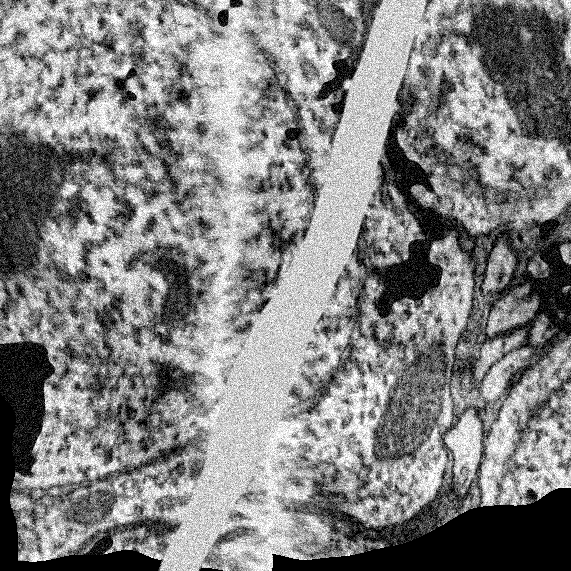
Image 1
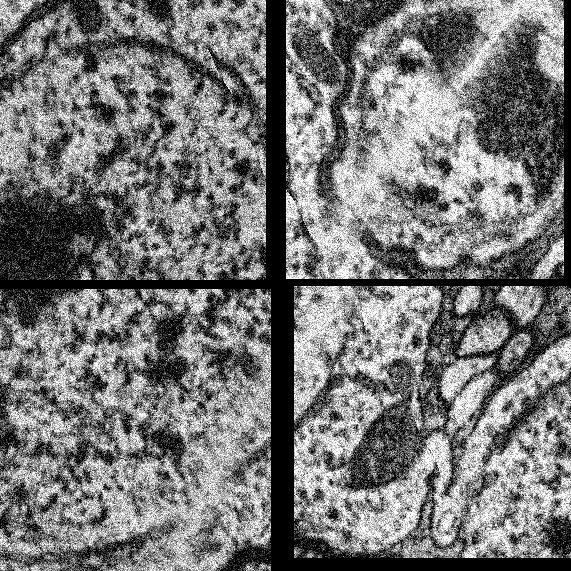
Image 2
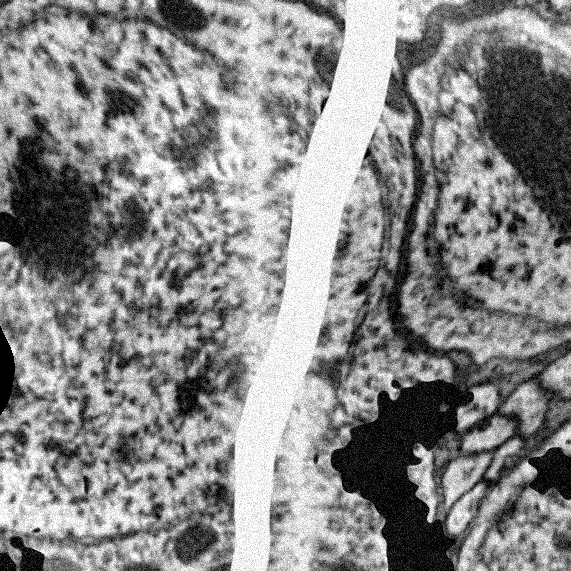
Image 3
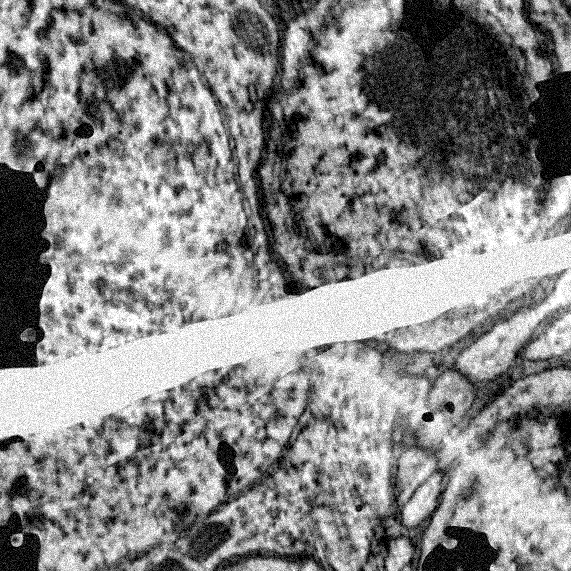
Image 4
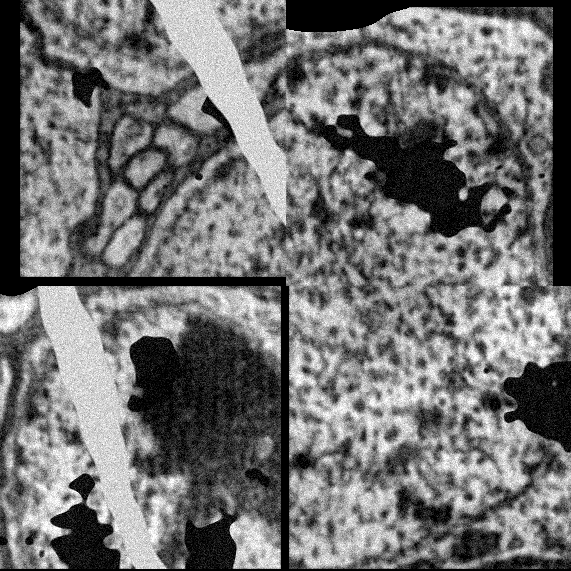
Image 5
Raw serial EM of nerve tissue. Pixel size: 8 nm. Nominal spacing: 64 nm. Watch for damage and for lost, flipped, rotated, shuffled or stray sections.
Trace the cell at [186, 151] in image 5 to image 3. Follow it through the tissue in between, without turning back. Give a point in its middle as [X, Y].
[530, 406]

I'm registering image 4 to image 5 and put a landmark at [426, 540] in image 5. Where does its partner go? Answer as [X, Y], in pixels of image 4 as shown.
[171, 536]

